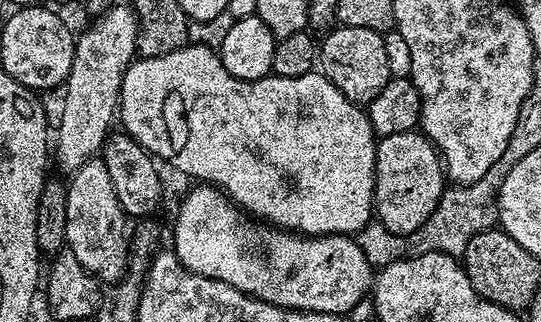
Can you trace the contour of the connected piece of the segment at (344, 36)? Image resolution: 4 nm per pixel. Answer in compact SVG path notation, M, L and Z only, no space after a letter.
M332 27L318 45L318 69L323 73L346 99L355 101L357 105L367 106L386 87L393 76L390 71L390 62L386 60L386 43L384 34L378 31L369 31L366 27Z

